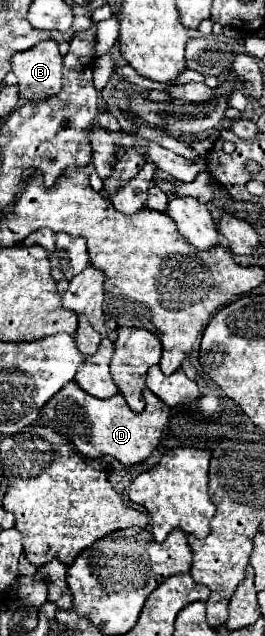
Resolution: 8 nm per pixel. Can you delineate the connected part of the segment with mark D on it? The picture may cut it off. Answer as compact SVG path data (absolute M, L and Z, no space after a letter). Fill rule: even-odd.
M72 380L46 402L42 414L48 416L52 422L58 422L58 428L66 432L66 438L76 446L76 450L82 456L86 458L114 456L122 464L136 464L146 460L158 446L170 414L170 408L148 388L143 390L143 396L144 412L136 414L128 408L122 394L116 394L108 400L100 400L90 396L76 384L76 380Z

